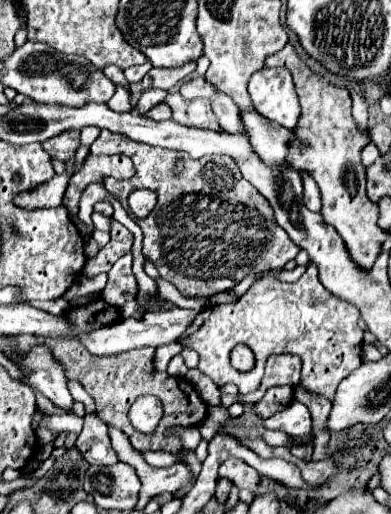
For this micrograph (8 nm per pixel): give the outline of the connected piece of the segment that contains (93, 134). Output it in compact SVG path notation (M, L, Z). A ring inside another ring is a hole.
M86 126L81 129L80 141L82 145L90 146L100 134L100 129L95 126Z

